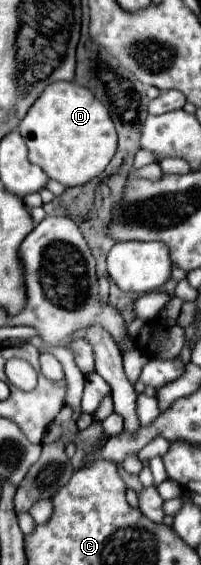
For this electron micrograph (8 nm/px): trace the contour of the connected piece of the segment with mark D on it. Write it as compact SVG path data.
M71 81L51 83L39 95L19 125L19 133L29 147L29 161L39 165L49 179L65 187L83 185L97 177L111 161L117 149L117 131L105 105L93 93Z

